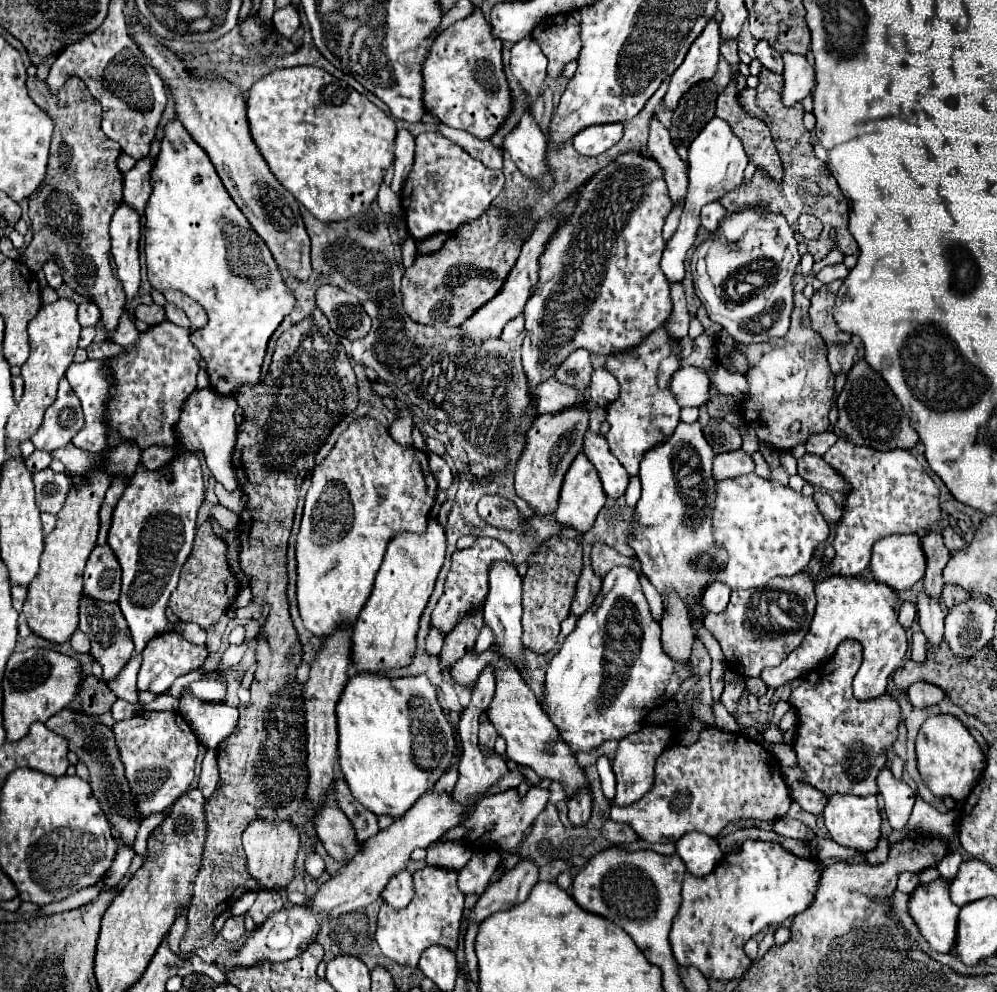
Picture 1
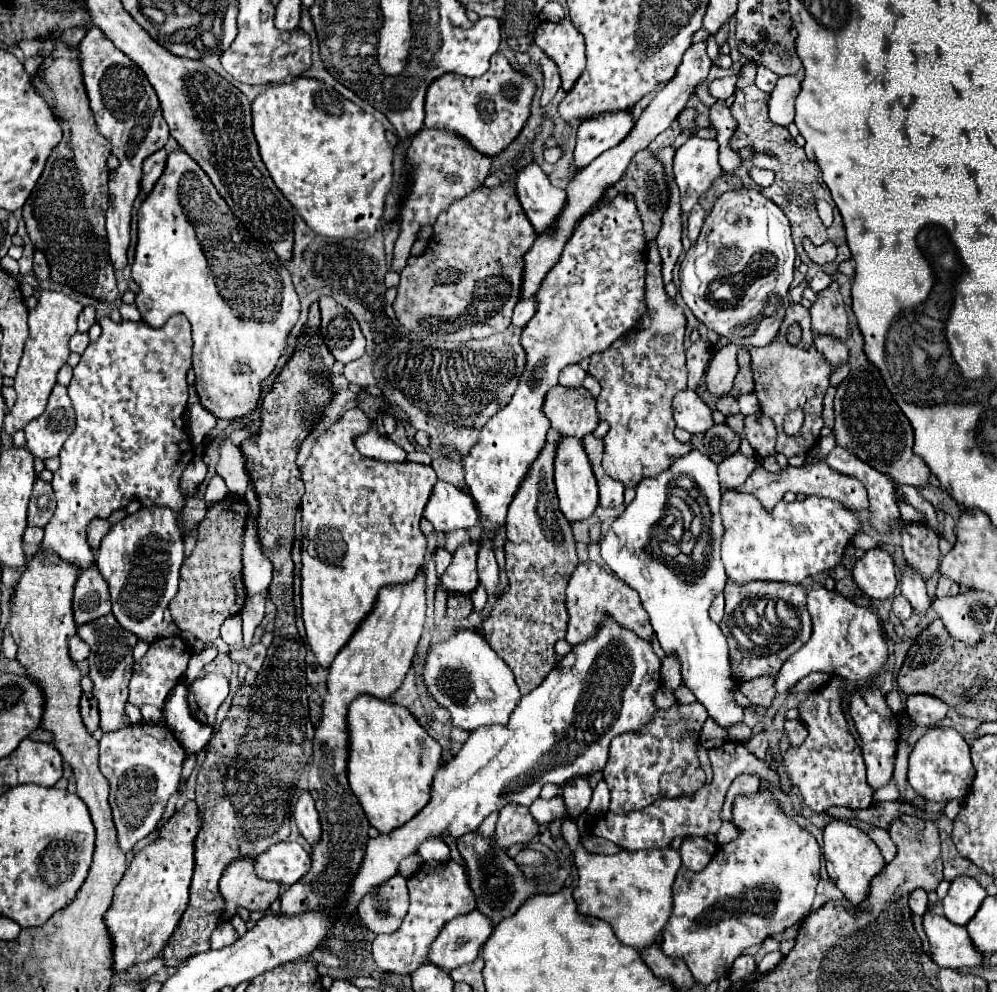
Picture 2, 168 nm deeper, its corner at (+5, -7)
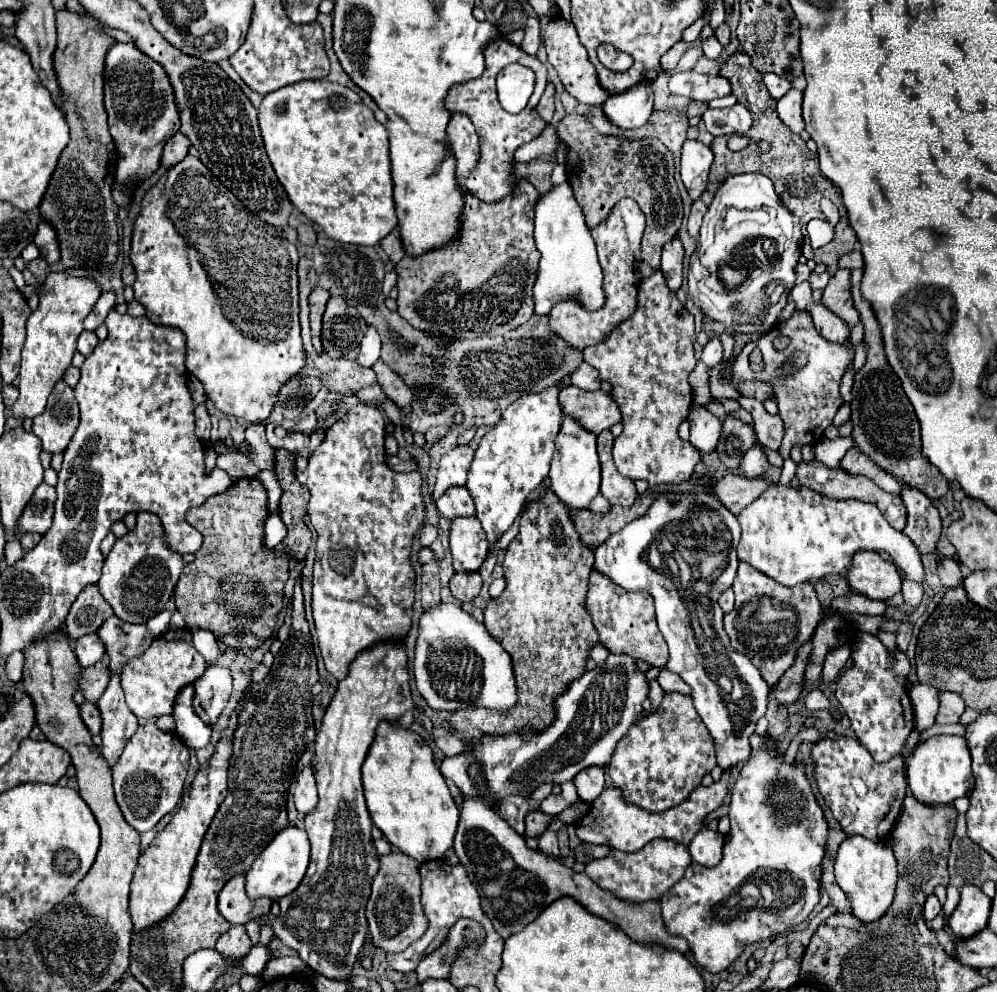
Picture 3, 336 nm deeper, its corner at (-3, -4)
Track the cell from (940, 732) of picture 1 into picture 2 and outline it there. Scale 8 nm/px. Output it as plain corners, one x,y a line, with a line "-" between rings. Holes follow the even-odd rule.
950,727
928,729
926,735
922,735
916,741
916,745
910,753
908,783
926,801
950,801
950,799
964,801
964,797
970,793
974,773
976,771
972,767
968,743
956,729
950,729

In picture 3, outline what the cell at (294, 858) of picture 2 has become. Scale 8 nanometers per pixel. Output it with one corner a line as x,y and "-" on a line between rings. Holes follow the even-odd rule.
286,826
282,828
272,842
258,854
258,858
252,862
250,870
246,872
246,894
250,900
256,898
270,898
272,902
278,902
286,894
294,892
298,884
302,882
306,868
310,862
310,842
306,836
306,830
298,826

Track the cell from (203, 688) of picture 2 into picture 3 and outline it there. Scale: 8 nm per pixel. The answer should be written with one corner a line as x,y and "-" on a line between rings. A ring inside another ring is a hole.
212,664
202,678
194,682
194,710
206,724
216,724
232,692
232,674
228,668

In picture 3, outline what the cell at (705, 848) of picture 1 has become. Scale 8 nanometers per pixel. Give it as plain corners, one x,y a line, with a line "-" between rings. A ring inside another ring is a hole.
702,828
688,844
688,850
694,862
702,866
716,866
722,858
722,846
724,846
724,836
720,832

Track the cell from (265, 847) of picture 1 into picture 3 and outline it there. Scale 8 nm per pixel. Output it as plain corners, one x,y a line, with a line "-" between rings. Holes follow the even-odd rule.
244,876
230,878
218,896
218,912
230,924
246,924
250,920
262,918
270,912
270,906
272,904
266,898
260,898
256,902
248,900
244,890

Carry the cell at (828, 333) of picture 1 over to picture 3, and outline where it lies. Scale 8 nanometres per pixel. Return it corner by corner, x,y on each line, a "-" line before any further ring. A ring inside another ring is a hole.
838,270
832,274
828,286
824,288
822,304
838,314
848,326
854,326
860,320
850,296
850,270

